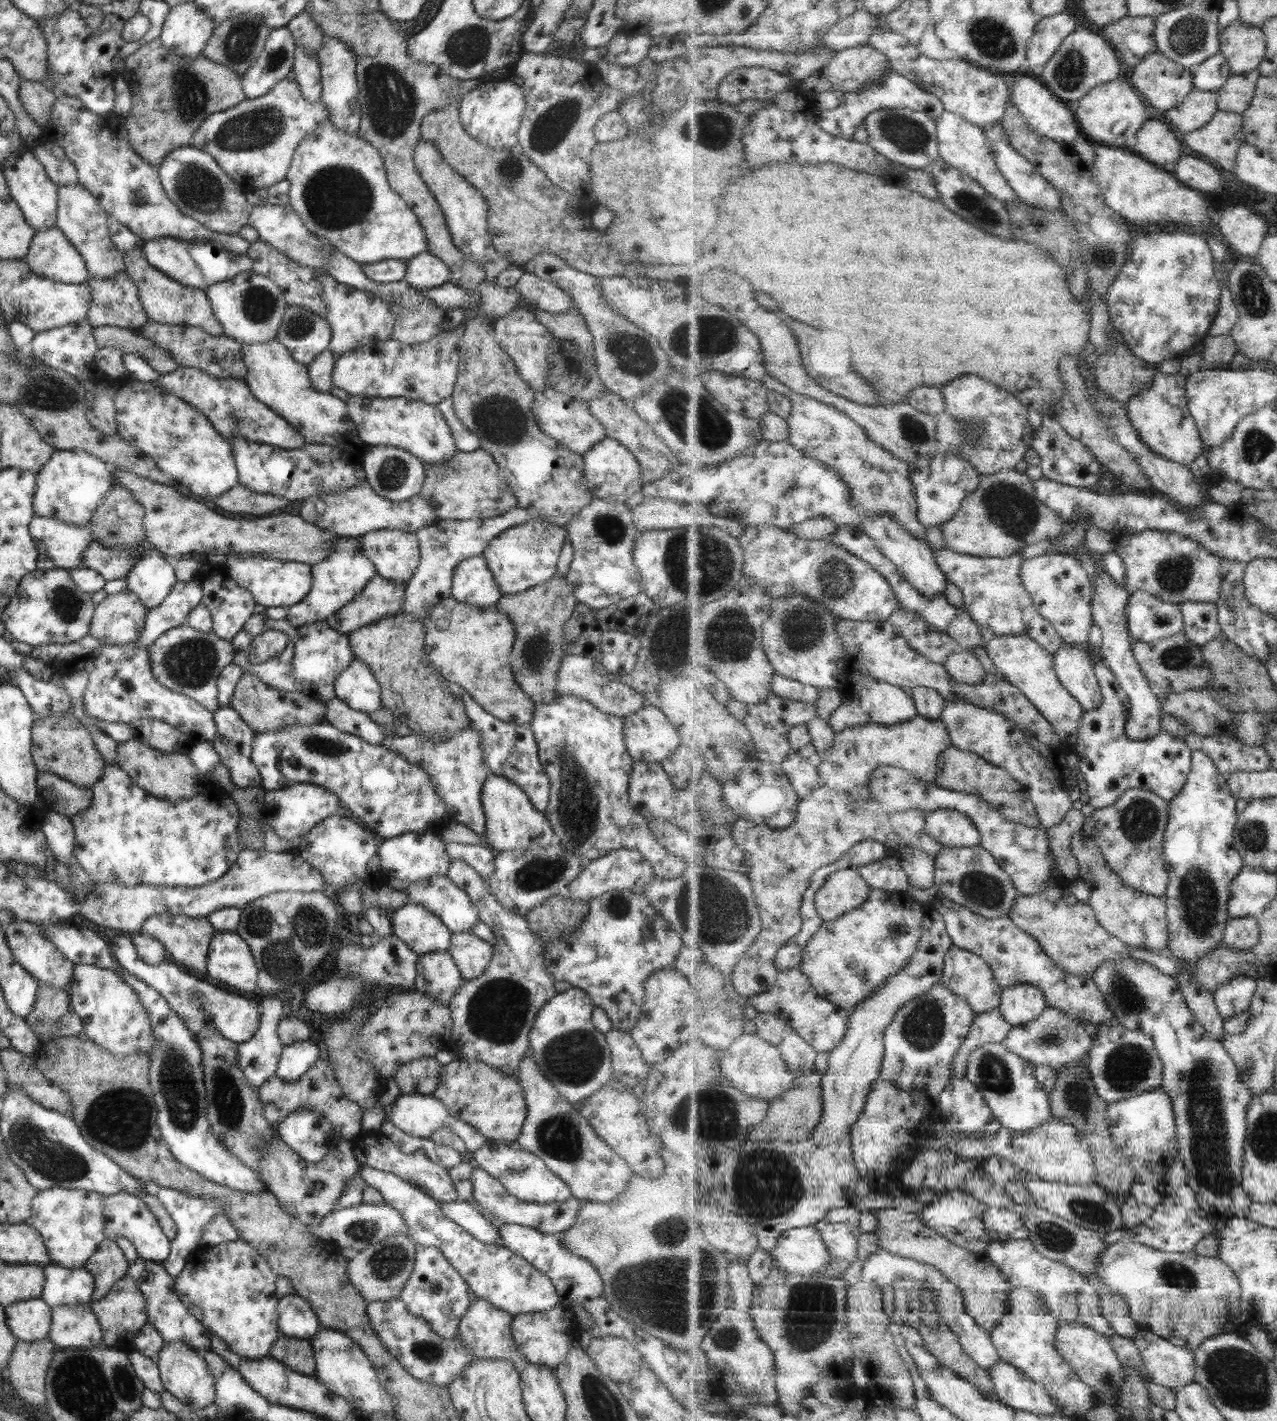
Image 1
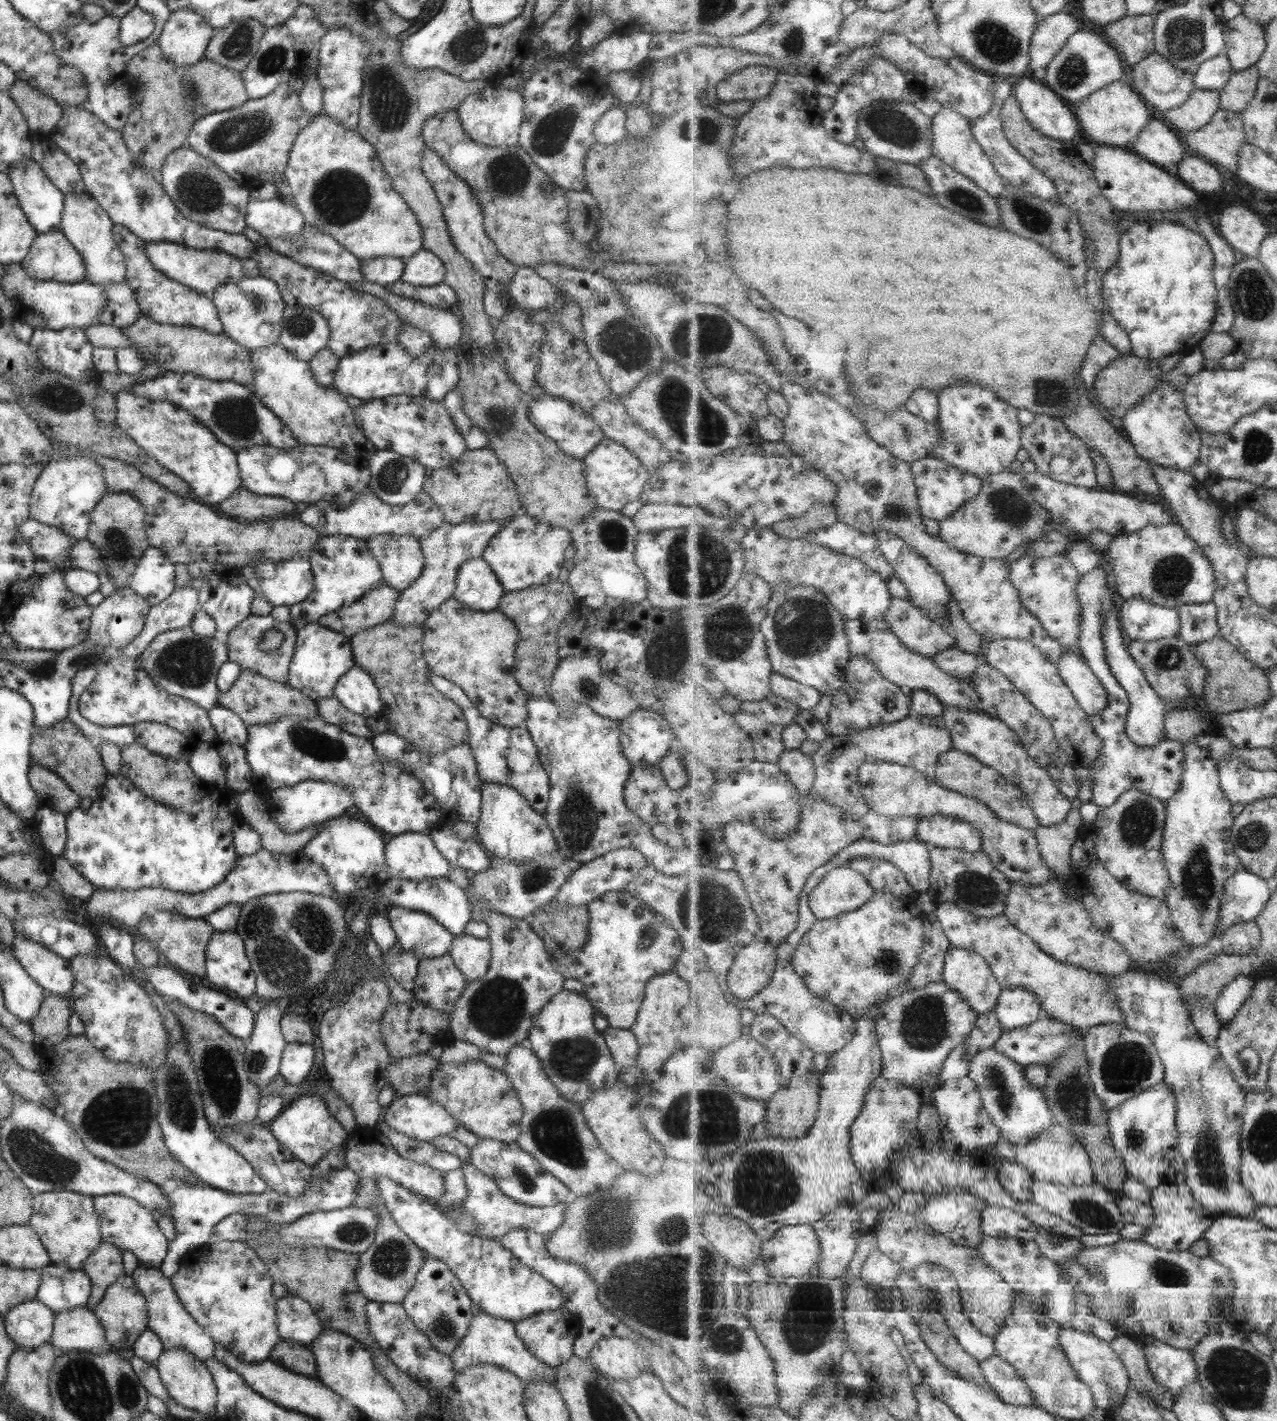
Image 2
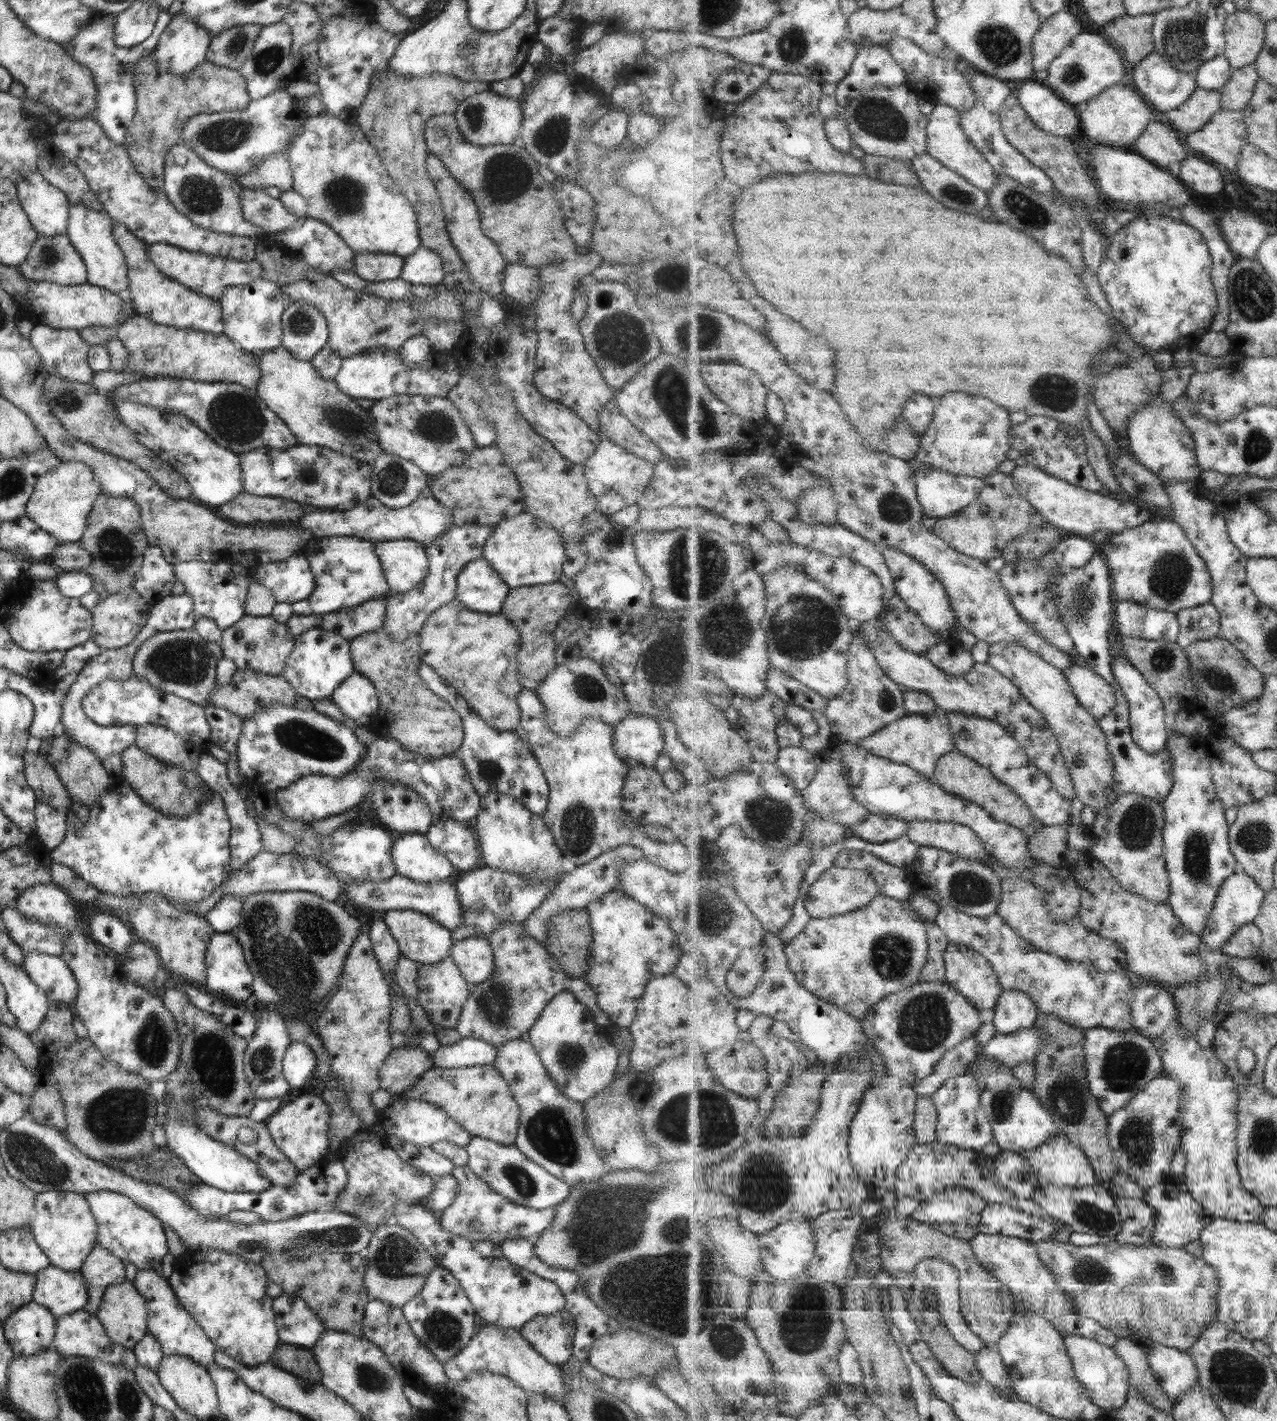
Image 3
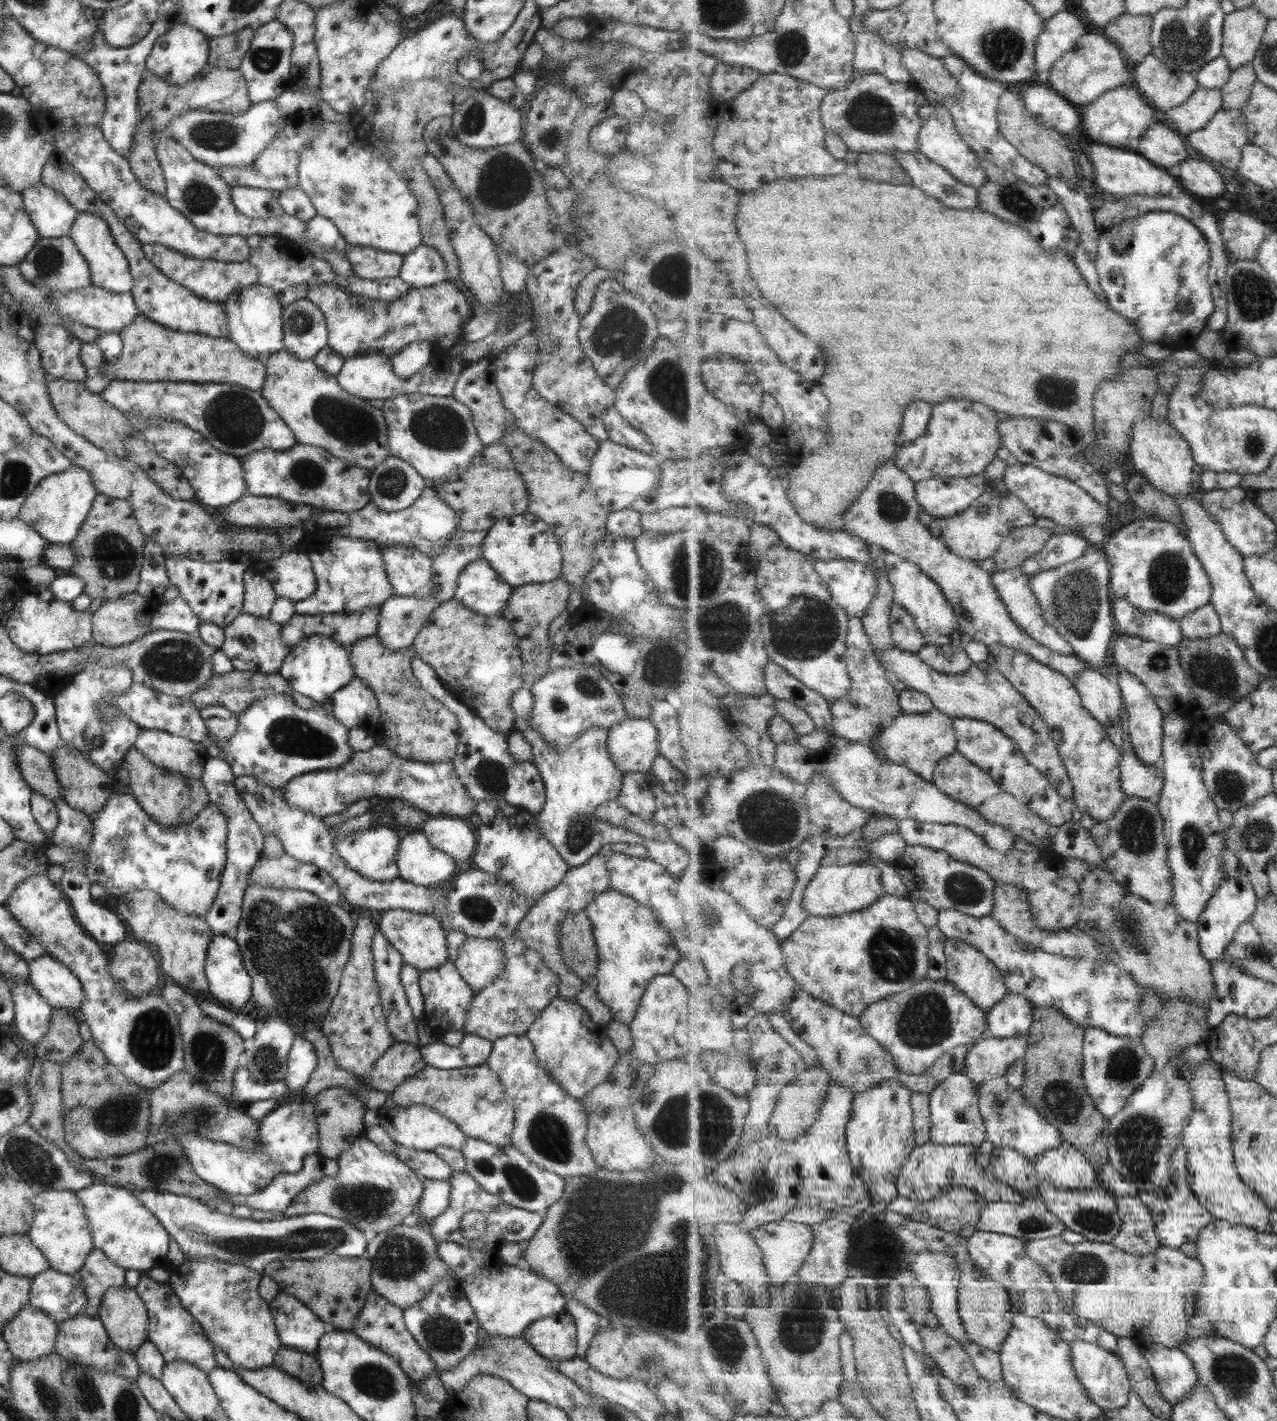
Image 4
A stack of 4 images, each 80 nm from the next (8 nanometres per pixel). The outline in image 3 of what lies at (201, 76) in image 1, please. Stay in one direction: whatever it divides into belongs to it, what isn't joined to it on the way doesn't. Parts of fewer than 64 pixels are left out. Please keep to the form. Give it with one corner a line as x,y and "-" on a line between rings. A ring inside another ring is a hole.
148,54
142,56
133,73
136,111
123,145
133,168
150,187
161,189
164,183
164,152
172,144
180,143
180,126
186,118
198,114
240,110
250,103
245,79
238,70
219,67
209,62
199,65
192,73
159,73
152,54

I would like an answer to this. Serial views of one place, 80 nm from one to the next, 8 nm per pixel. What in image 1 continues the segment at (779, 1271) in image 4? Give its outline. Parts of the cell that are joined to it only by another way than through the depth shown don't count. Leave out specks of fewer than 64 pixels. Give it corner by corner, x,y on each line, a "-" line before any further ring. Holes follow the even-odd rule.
816,1225
783,1232
777,1248
770,1254
773,1267
777,1266
777,1269
781,1268
781,1271
785,1270
789,1274
819,1272
825,1270
833,1260

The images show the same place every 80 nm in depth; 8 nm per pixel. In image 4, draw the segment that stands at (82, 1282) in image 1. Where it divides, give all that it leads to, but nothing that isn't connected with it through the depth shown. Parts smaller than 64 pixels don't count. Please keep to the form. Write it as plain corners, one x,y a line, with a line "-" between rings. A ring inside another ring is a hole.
47,1269
30,1278
28,1305
56,1323
83,1312
86,1302
78,1273
63,1275

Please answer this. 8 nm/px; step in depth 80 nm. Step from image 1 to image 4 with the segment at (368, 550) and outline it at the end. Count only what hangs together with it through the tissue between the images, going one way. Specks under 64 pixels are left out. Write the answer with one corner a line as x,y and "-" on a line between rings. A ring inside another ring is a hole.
403,544
380,547
389,584
397,596
427,598
433,591
432,559

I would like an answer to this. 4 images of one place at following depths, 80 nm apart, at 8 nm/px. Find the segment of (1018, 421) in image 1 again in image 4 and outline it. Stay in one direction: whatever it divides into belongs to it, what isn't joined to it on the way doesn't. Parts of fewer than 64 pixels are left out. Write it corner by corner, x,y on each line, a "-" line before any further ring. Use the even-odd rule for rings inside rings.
951,400
937,404
933,418
923,436
898,449
893,458
895,464
905,469
917,483
936,476
966,477
981,475
985,466
991,464
1002,446
1002,433
999,432
1001,418
997,411
979,401

